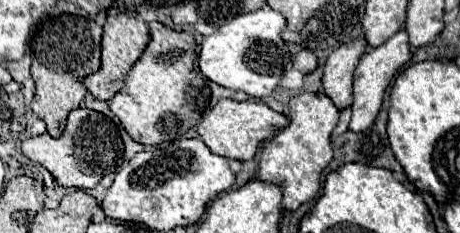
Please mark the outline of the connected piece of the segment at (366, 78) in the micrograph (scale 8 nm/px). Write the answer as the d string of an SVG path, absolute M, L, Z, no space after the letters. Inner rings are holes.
M400 29L388 41L384 41L378 47L370 47L362 55L362 59L354 71L354 103L352 103L352 121L350 121L352 131L364 131L364 119L370 119L370 121L376 119L376 115L382 107L386 87L392 83L394 75L402 69L402 65L406 65L410 59L412 59L412 47L410 47L406 29Z

